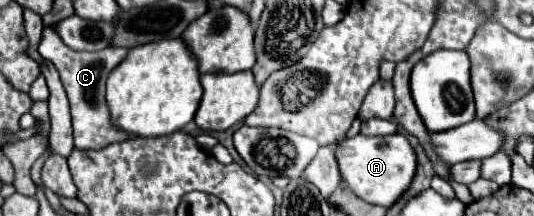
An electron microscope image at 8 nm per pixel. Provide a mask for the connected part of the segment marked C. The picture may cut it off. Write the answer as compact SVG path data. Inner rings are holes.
M48 26L48 28L44 28L38 52L44 60L50 60L58 68L62 84L68 92L68 100L70 100L70 108L72 108L76 148L80 148L80 150L102 150L104 146L108 146L112 142L122 142L124 138L134 138L134 134L124 134L124 130L120 130L118 126L112 124L110 114L108 114L108 104L104 98L108 74L126 58L128 50L104 48L100 52L80 54L80 52L64 46L59 35Z

